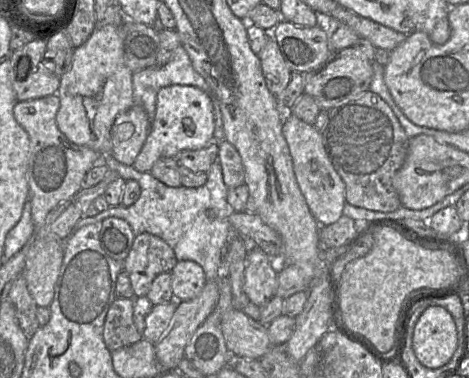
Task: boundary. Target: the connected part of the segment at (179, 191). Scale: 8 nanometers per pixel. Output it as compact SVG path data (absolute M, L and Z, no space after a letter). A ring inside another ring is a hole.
M102 155L99 162L103 162L110 171L116 172L125 181L135 180L140 186L140 195L134 204L128 207L110 206L98 213L100 221L109 217L123 219L130 225L135 236L146 232L159 237L173 249L178 261L195 261L203 268L207 281L219 279L222 255L232 238L232 229L227 218L235 211L227 202L228 188L223 182L218 159L208 170L206 183L197 188L182 185L168 187L150 172L139 172L132 165L118 162L111 155Z

